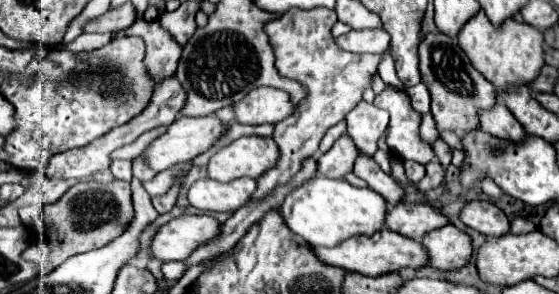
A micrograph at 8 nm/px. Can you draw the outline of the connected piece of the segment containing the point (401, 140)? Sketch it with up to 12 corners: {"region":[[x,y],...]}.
{"region":[[386,87],[374,105],[390,113],[392,155],[434,159],[418,131],[422,117],[406,91]]}

